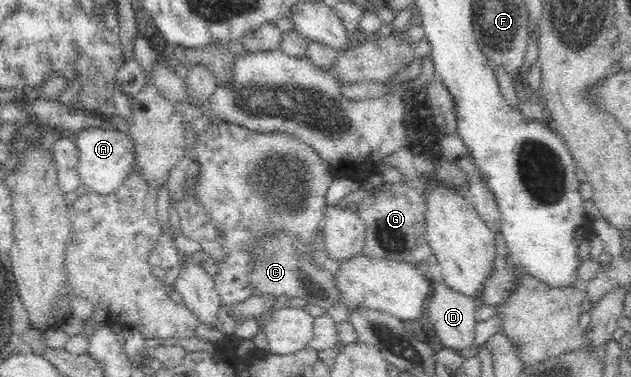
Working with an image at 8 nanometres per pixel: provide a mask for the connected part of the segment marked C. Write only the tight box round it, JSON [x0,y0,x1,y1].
[249,235,339,310]

